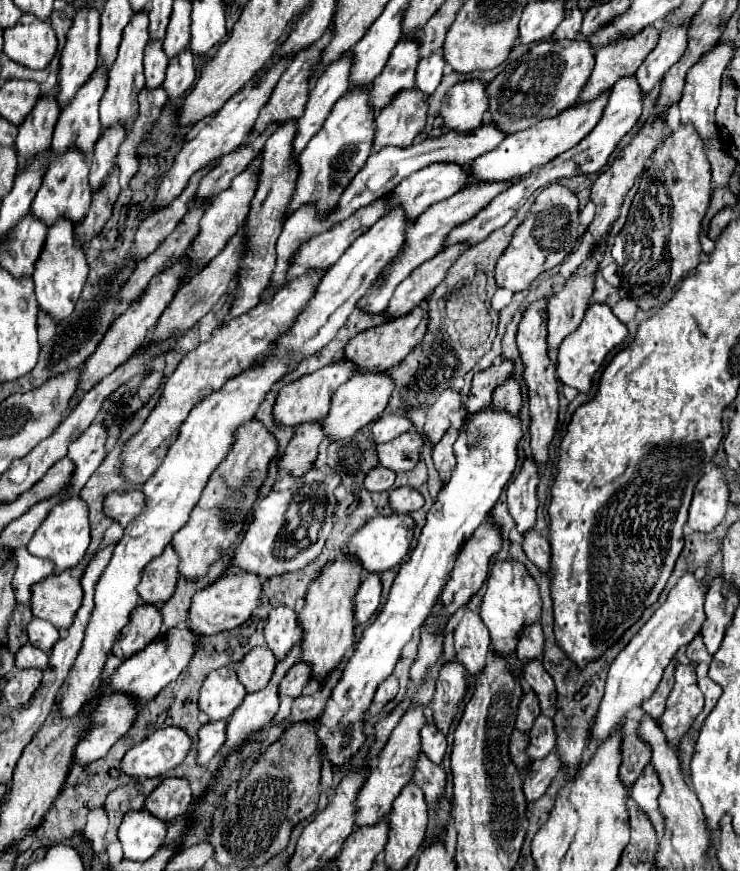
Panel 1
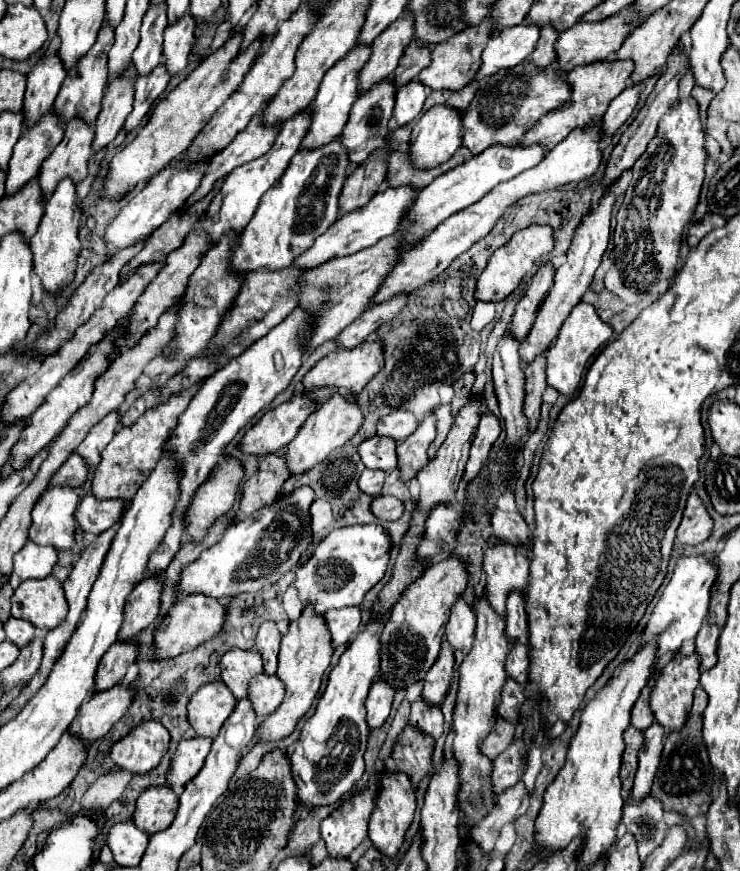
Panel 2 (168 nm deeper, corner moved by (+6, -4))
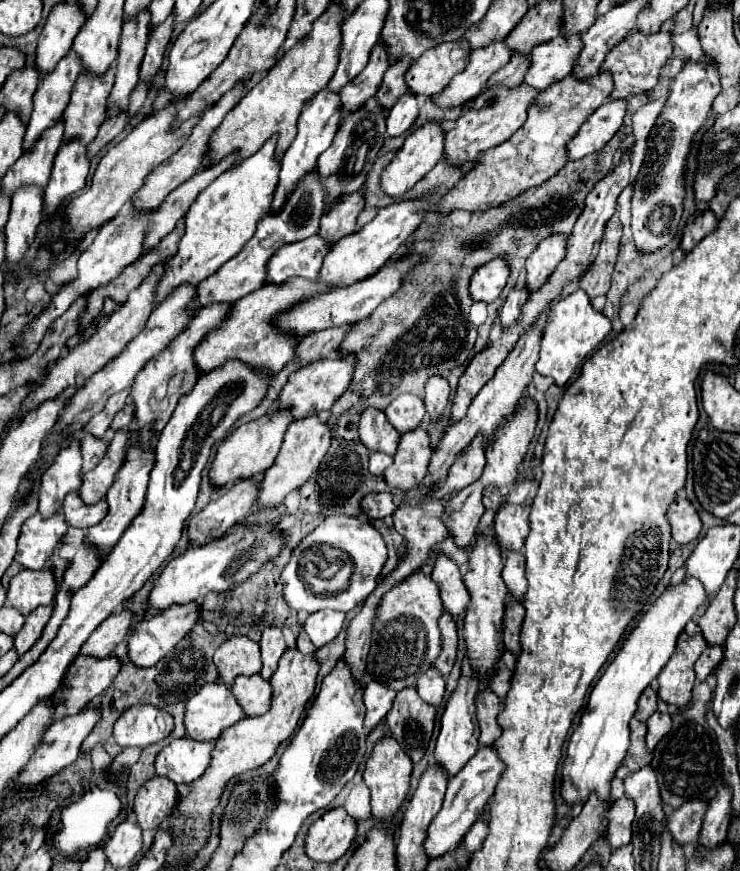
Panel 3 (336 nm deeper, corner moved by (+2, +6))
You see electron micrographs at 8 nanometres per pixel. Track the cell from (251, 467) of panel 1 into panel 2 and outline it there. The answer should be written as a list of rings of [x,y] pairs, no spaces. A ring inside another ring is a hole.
[[[223,460],[215,470],[211,480],[207,480],[187,510],[187,528],[185,532],[193,540],[201,540],[207,534],[207,528],[225,516],[237,498],[237,486],[243,478],[243,468],[237,460]]]

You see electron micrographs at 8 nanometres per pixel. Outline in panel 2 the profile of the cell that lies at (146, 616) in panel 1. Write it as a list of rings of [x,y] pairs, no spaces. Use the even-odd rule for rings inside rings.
[[[117,642],[109,648],[109,652],[105,652],[105,656],[101,658],[99,670],[97,670],[97,692],[105,692],[113,686],[117,686],[127,668],[135,662],[139,648],[133,642]]]

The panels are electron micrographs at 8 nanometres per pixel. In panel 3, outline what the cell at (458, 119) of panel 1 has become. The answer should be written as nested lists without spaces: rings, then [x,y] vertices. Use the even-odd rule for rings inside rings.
[[[427,122],[415,128],[407,138],[401,150],[397,150],[391,164],[381,174],[381,186],[389,196],[403,196],[415,182],[419,182],[441,158],[445,156],[445,130],[439,122]]]

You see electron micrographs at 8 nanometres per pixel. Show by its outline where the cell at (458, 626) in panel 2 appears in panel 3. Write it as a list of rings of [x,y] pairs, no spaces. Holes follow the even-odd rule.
[[[437,554],[435,558],[435,568],[431,572],[435,584],[441,590],[441,600],[445,610],[457,620],[461,616],[465,616],[467,606],[469,606],[469,592],[467,586],[463,582],[463,576],[459,572],[459,568],[455,566],[453,560],[449,560],[443,554]]]

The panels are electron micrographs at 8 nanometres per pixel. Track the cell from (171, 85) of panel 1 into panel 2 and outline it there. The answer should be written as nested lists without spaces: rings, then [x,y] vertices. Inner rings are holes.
[[[189,12],[177,20],[177,24],[171,24],[165,28],[165,44],[163,44],[163,58],[171,74],[181,72],[189,64],[189,54],[193,46],[193,30],[195,20],[189,16]]]

